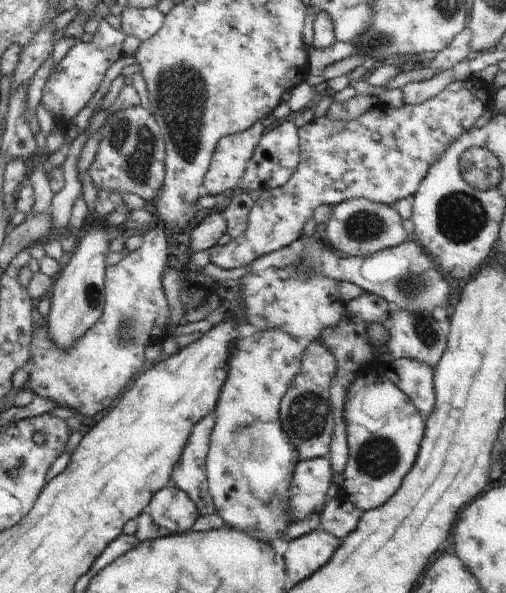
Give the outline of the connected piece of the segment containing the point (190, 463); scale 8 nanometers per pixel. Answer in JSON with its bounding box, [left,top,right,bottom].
[170,417,217,516]

